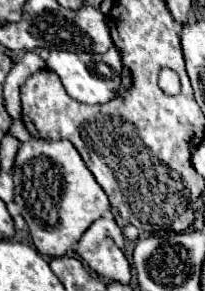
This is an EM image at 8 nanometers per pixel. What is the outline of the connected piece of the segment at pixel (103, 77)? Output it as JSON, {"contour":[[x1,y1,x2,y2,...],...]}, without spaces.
{"contour":[[113,45,107,53,69,53,69,51,51,51,47,57,47,67,55,71,61,77,61,83,65,91,81,103,95,105,95,103,107,103,113,97,117,97,117,89,121,85,121,71,123,61,119,49]]}

